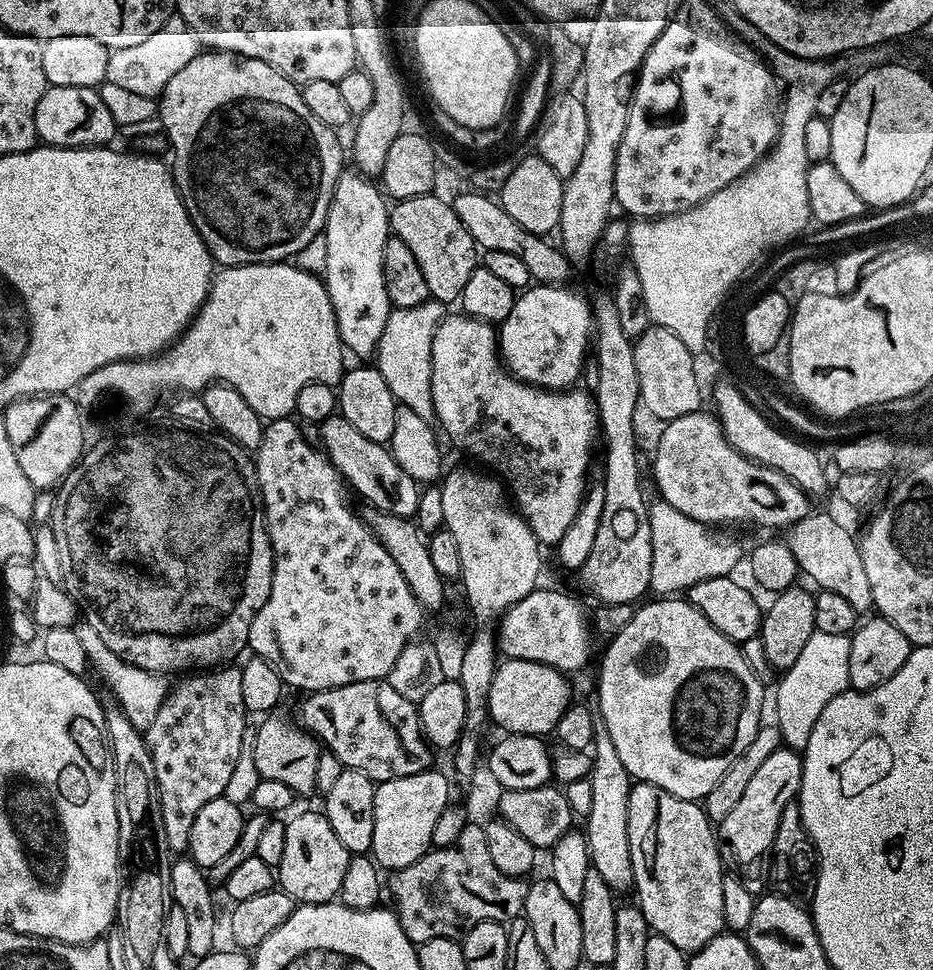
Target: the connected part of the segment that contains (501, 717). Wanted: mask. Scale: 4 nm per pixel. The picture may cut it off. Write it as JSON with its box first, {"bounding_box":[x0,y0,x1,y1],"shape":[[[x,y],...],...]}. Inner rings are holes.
{"bounding_box":[488,659,573,738],"shape":[[[505,659],[493,674],[493,685],[489,692],[488,714],[491,723],[504,728],[505,733],[541,738],[555,733],[558,718],[567,710],[573,699],[568,689],[569,677],[556,668],[542,662]]]}

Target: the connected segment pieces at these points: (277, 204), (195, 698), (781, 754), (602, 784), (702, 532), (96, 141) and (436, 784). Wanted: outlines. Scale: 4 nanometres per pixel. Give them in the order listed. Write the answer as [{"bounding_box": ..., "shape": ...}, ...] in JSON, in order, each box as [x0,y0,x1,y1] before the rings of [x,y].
[{"bounding_box":[158,50,346,266],"shape":[[[215,50],[201,51],[199,56],[194,58],[194,62],[190,62],[187,66],[182,66],[182,70],[178,70],[178,74],[174,74],[174,78],[170,78],[170,82],[166,82],[163,92],[158,97],[158,124],[161,124],[163,135],[166,137],[167,143],[172,148],[172,160],[170,159],[170,167],[172,169],[172,177],[176,179],[176,187],[180,191],[182,202],[186,206],[186,210],[190,214],[190,218],[194,222],[194,226],[198,230],[198,234],[202,234],[202,242],[206,242],[206,246],[210,250],[213,261],[220,266],[231,266],[233,264],[278,264],[281,262],[291,261],[296,257],[298,252],[302,250],[315,235],[323,233],[324,223],[328,217],[328,207],[332,201],[332,195],[336,189],[336,183],[340,177],[340,173],[346,168],[346,152],[340,149],[340,140],[337,133],[330,126],[326,126],[322,122],[318,122],[318,118],[314,118],[314,114],[310,114],[310,109],[306,107],[306,102],[302,102],[302,94],[296,81],[286,78],[278,70],[274,70],[274,66],[270,66],[261,60],[249,60],[247,58],[237,58],[226,52],[217,52]]]},{"bounding_box":[143,666,246,854],"shape":[[[217,666],[185,675],[181,680],[184,681],[177,688],[175,685],[162,706],[158,706],[154,722],[143,729],[144,741],[154,762],[168,847],[176,854],[187,849],[198,810],[224,794],[234,762],[238,762],[242,750],[242,734],[246,727],[239,667]]]},{"bounding_box":[718,746,804,882],"shape":[[[782,746],[762,762],[762,766],[750,778],[746,790],[742,790],[742,799],[734,805],[734,810],[718,822],[718,847],[721,861],[737,877],[752,882],[755,878],[756,863],[772,852],[772,843],[780,833],[782,814],[788,804],[797,799],[802,778],[804,761],[801,753]]]},{"bounding_box":[586,726,633,894],"shape":[[[602,726],[594,730],[592,747],[592,771],[588,774],[591,791],[590,814],[586,818],[586,835],[588,838],[588,858],[590,867],[598,870],[606,881],[606,886],[612,888],[613,893],[621,894],[633,887],[632,859],[630,858],[630,830],[628,819],[630,818],[630,790],[633,786],[632,776],[622,766],[622,758],[618,758],[618,749],[614,747],[614,741],[610,734]]]},{"bounding_box":[648,499,744,596],"shape":[[[653,499],[649,503],[648,517],[651,538],[650,590],[655,595],[670,596],[686,592],[709,578],[733,575],[739,562],[741,565],[743,561],[744,550],[742,554],[738,543],[724,542],[708,534],[704,524],[682,514],[665,500]]]},{"bounding_box":[34,86,118,148],"shape":[[[50,86],[34,110],[37,137],[49,148],[99,148],[113,143],[118,125],[96,88]]]},{"bounding_box":[370,770,449,870],"shape":[[[435,770],[379,781],[374,794],[374,842],[370,853],[372,859],[384,870],[410,866],[433,847],[431,835],[434,826],[449,804],[448,780]]]}]

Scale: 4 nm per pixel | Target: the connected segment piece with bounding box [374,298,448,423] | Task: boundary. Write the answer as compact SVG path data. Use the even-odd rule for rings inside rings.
M431 298L416 307L393 309L387 318L386 328L374 353L376 367L386 378L386 384L394 394L397 403L412 409L414 414L418 414L428 423L435 421L433 394L430 393L433 338L438 325L447 314L447 305Z

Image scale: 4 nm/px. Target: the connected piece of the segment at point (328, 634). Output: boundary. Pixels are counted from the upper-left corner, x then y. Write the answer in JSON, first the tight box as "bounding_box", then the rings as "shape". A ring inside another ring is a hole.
{"bounding_box":[248,418,426,694],"shape":[[[272,418],[265,424],[268,425],[265,426],[264,433],[260,436],[260,445],[257,446],[256,452],[254,451],[254,463],[260,497],[264,503],[264,525],[268,527],[268,537],[272,543],[272,585],[270,586],[270,598],[266,598],[262,610],[258,610],[254,614],[254,622],[250,622],[248,648],[255,655],[275,666],[276,671],[280,673],[281,681],[287,687],[289,684],[292,688],[301,688],[301,693],[304,694],[325,692],[331,688],[346,686],[350,682],[385,679],[391,667],[397,662],[403,648],[421,635],[419,632],[424,624],[426,609],[417,598],[414,598],[406,578],[403,577],[402,570],[386,552],[386,548],[372,532],[371,526],[364,520],[363,515],[352,509],[352,504],[348,501],[349,485],[335,465],[331,463],[328,454],[315,443],[309,443],[306,440],[301,425],[295,419]]]}

